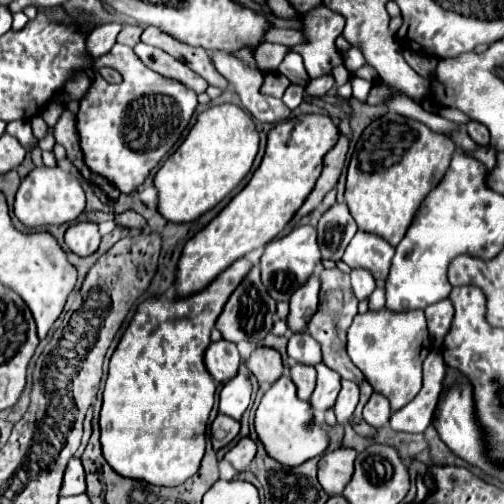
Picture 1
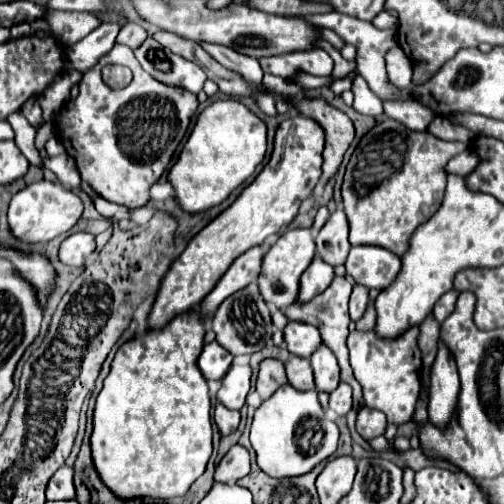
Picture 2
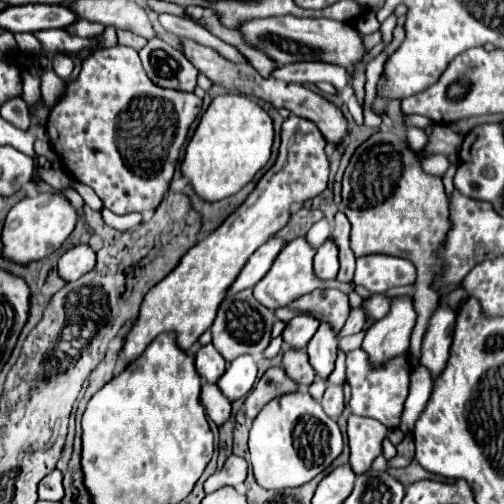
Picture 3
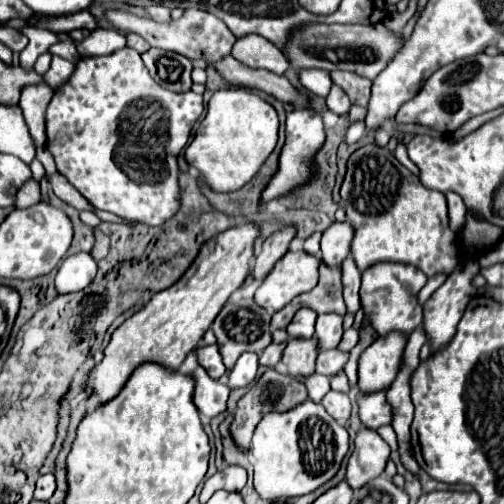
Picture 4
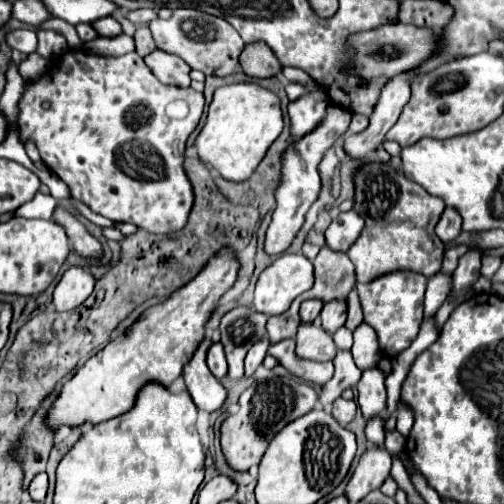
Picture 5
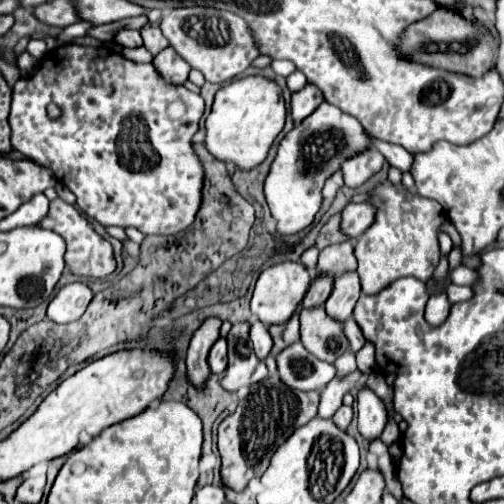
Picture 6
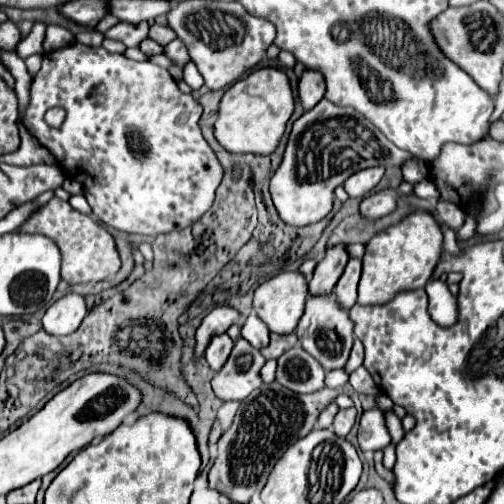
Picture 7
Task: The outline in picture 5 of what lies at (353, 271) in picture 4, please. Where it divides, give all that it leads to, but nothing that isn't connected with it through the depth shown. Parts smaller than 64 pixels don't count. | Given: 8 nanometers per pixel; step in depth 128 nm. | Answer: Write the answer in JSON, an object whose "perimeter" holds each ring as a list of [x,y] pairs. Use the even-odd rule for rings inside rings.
{"perimeter":[[[352,290],[352,292],[348,294],[348,320],[346,320],[346,328],[354,332],[360,324],[362,324],[360,302],[358,302],[358,294],[356,294],[356,290]]]}

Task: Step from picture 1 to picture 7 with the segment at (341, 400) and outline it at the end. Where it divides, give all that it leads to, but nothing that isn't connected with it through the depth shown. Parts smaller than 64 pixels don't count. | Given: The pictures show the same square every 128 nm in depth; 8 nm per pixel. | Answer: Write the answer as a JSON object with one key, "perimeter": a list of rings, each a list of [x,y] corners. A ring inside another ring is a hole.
{"perimeter":[[[348,408],[348,410],[338,410],[336,418],[334,418],[334,432],[336,436],[346,436],[356,420],[356,408]]]}

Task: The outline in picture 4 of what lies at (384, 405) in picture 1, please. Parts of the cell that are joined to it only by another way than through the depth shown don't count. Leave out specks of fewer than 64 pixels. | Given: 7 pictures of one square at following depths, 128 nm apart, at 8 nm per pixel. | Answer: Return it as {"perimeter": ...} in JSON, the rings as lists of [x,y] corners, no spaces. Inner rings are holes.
{"perimeter":[[[362,428],[356,436],[354,452],[348,460],[346,482],[350,484],[350,488],[358,490],[374,478],[378,478],[384,472],[388,458],[390,446],[380,438],[380,434]]]}

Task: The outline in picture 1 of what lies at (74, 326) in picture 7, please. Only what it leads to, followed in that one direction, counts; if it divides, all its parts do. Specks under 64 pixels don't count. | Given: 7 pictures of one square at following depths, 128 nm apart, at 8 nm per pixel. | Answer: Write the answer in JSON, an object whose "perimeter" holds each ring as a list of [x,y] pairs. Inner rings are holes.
{"perimeter":[[[80,222],[80,224],[72,224],[66,230],[64,236],[66,248],[78,256],[90,256],[92,252],[96,252],[98,244],[100,244],[100,232],[98,232],[98,224],[94,222]]]}

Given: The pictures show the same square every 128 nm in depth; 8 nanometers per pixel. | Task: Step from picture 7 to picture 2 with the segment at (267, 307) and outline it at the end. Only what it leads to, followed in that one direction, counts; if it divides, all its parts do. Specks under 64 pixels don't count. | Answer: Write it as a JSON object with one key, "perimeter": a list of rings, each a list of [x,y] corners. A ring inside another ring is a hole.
{"perimeter":[[[296,228],[296,230],[288,230],[286,234],[282,234],[278,238],[278,242],[264,256],[262,274],[258,276],[258,288],[260,288],[262,298],[280,310],[284,310],[292,302],[296,302],[298,290],[300,290],[300,276],[310,266],[314,252],[316,252],[316,244],[314,244],[312,230]]]}

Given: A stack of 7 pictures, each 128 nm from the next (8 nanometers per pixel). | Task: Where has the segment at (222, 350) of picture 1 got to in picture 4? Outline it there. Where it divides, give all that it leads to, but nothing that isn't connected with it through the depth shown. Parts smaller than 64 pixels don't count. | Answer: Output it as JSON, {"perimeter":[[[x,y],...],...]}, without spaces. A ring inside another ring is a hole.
{"perimeter":[[[212,344],[212,346],[202,346],[202,348],[198,348],[196,352],[198,352],[198,362],[206,368],[206,372],[208,372],[214,380],[218,380],[220,376],[226,374],[226,366],[224,366],[224,362],[222,362],[222,356],[220,356],[220,350],[218,350],[216,344]]]}

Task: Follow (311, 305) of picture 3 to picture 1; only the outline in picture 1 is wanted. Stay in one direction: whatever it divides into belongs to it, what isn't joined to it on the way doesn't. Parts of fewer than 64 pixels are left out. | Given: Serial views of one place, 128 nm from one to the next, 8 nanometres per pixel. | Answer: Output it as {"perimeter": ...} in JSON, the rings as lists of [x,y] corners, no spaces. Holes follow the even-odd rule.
{"perimeter":[[[332,268],[332,270],[322,270],[320,280],[322,280],[320,304],[318,304],[318,310],[314,312],[314,316],[308,320],[308,332],[322,346],[322,362],[328,364],[332,370],[336,370],[344,380],[352,380],[352,382],[358,384],[358,388],[360,388],[360,402],[358,402],[358,406],[356,406],[356,410],[352,414],[352,422],[350,424],[352,424],[356,434],[360,434],[364,438],[374,438],[376,430],[370,424],[366,424],[364,418],[362,418],[362,408],[364,408],[364,404],[368,402],[368,398],[372,394],[372,386],[364,380],[362,372],[352,364],[352,360],[346,354],[346,330],[352,324],[354,316],[358,314],[358,300],[356,300],[356,296],[352,296],[350,276],[340,272],[338,268]]]}

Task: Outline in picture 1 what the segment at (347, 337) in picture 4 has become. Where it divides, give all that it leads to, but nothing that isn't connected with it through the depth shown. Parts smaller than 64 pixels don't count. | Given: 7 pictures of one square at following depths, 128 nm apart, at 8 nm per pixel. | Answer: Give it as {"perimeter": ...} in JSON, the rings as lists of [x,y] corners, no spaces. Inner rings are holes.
{"perimeter":[[[362,268],[352,270],[350,276],[352,276],[352,290],[354,290],[354,296],[356,296],[360,302],[366,300],[366,298],[372,294],[372,290],[376,288],[372,276],[368,276],[368,272],[364,272]]]}

